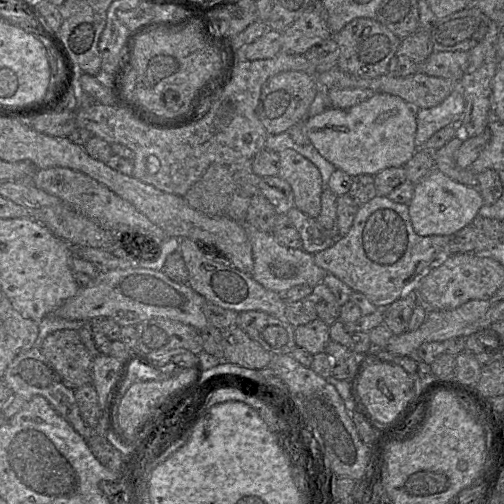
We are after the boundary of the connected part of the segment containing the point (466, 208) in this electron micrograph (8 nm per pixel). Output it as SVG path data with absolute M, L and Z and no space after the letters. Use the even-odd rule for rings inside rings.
M434 168L423 180L415 184L415 191L408 204L415 233L420 236L452 236L478 215L484 199L478 187L471 187L452 180Z

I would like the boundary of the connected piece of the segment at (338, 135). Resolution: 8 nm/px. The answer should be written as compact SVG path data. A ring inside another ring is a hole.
M375 92L368 100L348 109L330 108L304 121L310 143L336 169L351 177L375 176L390 167L403 167L415 154L417 147L416 110L402 98Z

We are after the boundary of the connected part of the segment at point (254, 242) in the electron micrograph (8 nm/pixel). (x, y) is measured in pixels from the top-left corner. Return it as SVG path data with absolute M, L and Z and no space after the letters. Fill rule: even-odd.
M249 225L244 226L252 248L251 276L264 288L282 295L292 287L307 285L313 288L323 281L327 272L315 264L312 254L305 252L302 248L289 248L281 245L271 232L263 232Z

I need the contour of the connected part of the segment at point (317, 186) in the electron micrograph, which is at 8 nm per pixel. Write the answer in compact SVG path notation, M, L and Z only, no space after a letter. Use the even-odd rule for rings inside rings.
M292 149L281 151L279 157L278 176L290 185L294 207L316 219L321 211L324 189L320 171L310 160Z

